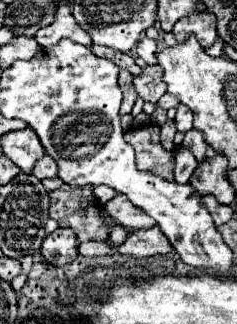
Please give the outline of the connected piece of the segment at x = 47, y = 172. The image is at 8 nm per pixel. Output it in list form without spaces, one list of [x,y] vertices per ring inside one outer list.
[[[44,155],[38,163],[36,163],[36,167],[34,167],[34,175],[42,181],[42,179],[54,179],[54,177],[58,177],[58,165],[56,165],[56,161],[50,157],[50,155]]]

